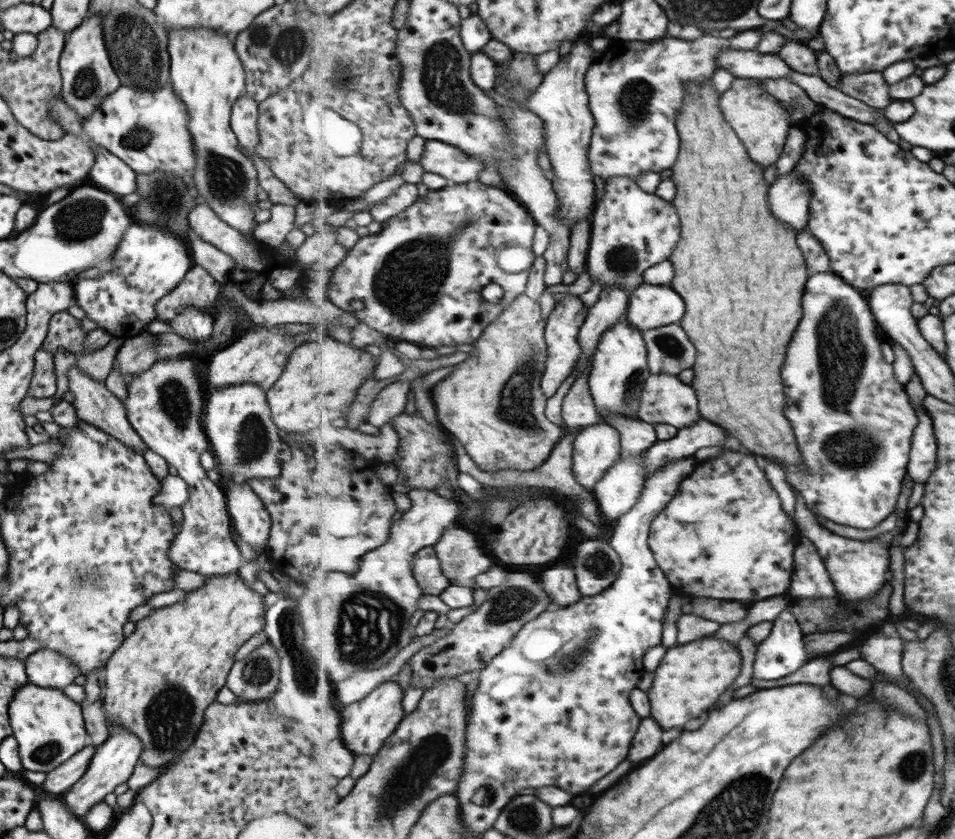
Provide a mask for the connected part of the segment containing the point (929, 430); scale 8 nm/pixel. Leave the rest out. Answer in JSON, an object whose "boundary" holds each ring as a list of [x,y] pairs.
{"boundary":[[[924,405],[914,406],[917,416],[920,416],[920,423],[912,440],[912,451],[908,472],[911,479],[916,482],[927,482],[935,470],[938,459],[938,442],[934,431],[934,420],[929,409]]]}

